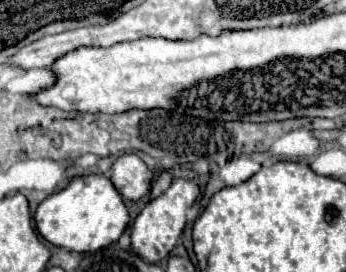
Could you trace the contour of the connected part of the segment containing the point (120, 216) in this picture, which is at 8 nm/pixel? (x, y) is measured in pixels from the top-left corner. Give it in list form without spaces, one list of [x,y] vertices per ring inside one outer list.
[[[88,174],[72,178],[66,188],[50,194],[38,206],[34,220],[38,232],[54,246],[62,246],[74,252],[96,252],[108,244],[114,244],[122,236],[130,216],[110,178],[102,174]]]

